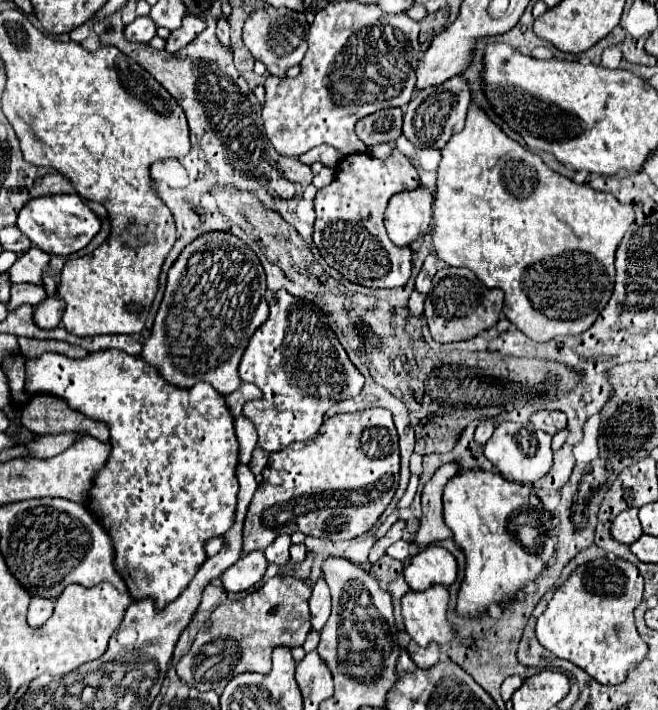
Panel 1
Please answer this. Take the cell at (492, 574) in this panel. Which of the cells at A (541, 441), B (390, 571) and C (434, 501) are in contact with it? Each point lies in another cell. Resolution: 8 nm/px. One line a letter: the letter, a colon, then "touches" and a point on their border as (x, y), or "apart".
A: touches (511, 480)
B: apart
C: touches (443, 506)

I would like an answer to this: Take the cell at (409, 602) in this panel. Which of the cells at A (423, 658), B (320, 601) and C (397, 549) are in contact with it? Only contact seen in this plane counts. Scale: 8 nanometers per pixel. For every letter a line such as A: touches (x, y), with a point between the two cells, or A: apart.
A: touches (424, 645)
B: apart
C: apart

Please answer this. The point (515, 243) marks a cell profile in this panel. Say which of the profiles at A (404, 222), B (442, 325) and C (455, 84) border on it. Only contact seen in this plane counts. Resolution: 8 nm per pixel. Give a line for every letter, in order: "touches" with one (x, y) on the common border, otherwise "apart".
A: touches (431, 209)
B: touches (482, 282)
C: touches (462, 127)

